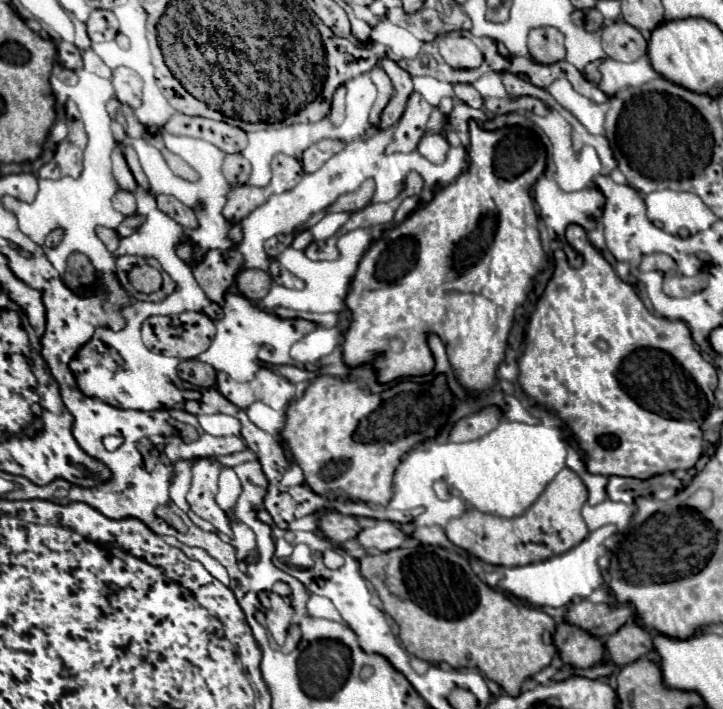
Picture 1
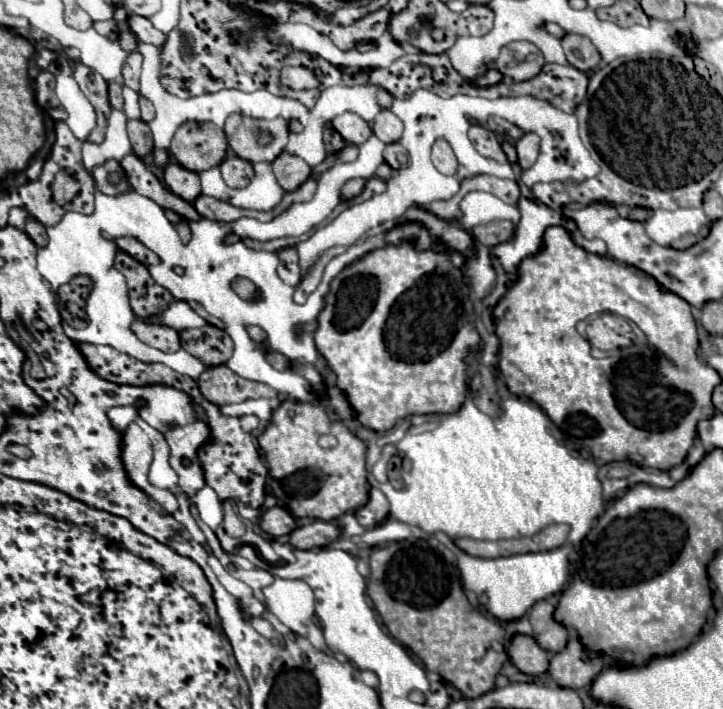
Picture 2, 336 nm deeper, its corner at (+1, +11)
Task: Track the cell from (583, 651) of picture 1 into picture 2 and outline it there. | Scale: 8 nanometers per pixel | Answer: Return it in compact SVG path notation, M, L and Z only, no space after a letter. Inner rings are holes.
M517 633L507 647L507 655L509 655L509 661L521 673L543 675L547 671L549 653L543 653L543 649L539 649L539 645L535 645L535 641L531 641L529 635Z

